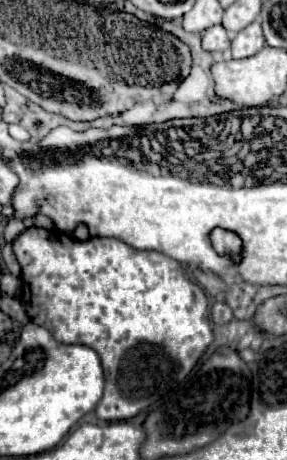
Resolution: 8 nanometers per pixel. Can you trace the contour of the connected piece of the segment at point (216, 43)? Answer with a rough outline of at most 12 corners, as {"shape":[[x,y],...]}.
{"shape":[[221,24],[203,32],[203,48],[207,52],[227,50],[231,36]]}

